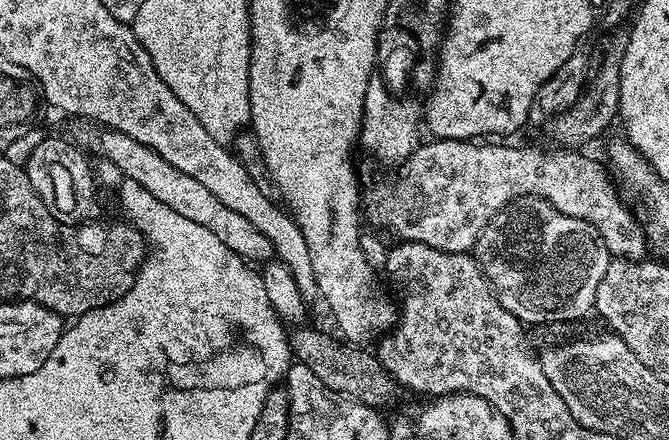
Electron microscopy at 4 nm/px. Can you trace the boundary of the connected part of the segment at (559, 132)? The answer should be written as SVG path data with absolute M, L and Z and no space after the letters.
M624 26L617 27L612 36L612 41L608 44L608 49L604 52L604 57L600 60L600 65L595 65L594 75L584 85L584 91L562 114L558 114L550 122L552 136L557 141L559 147L569 150L579 149L580 144L587 140L592 140L595 136L600 136L615 121L620 114L620 95L622 94L622 58L626 54L628 45L629 29Z

